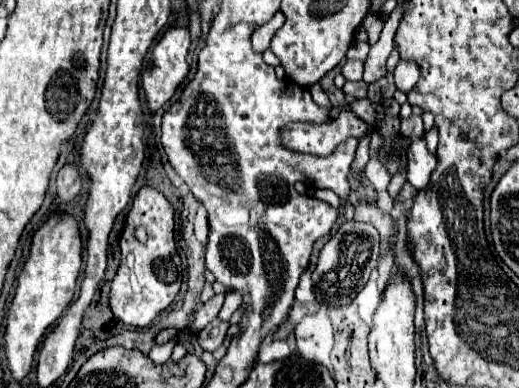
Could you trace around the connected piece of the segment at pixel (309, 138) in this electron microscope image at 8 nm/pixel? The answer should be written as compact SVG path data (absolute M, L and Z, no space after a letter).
M343 112L329 124L289 124L281 130L283 144L289 150L327 156L341 140L363 138L369 126L351 112Z

